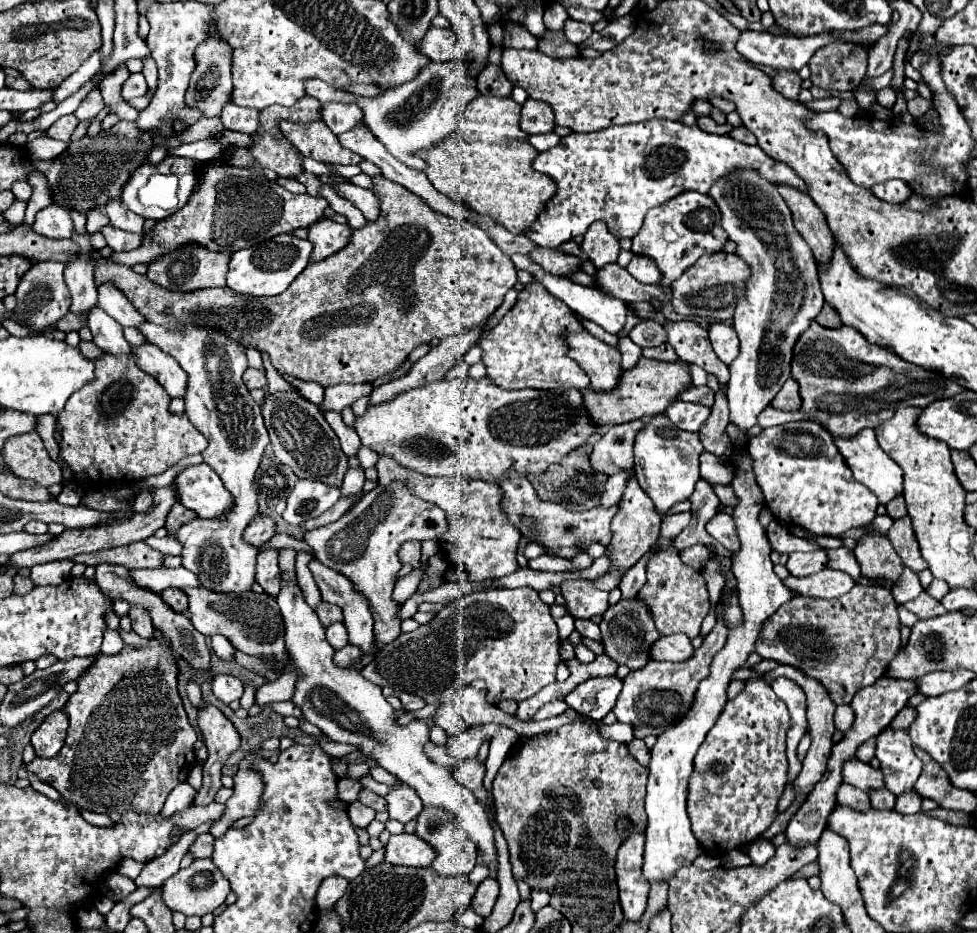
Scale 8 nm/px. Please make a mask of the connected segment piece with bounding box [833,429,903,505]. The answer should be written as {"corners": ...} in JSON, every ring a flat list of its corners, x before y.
{"corners":[[863,429,859,431,859,435,853,435,853,439,843,439,843,437,833,437,835,445,839,447,839,453,843,455,845,463,851,467,853,477,863,483,865,487,869,487,881,505,887,505,891,499,895,499,897,495,903,493,903,471,897,463,893,463,893,459,881,451,877,439,875,439,875,431,873,429]]}

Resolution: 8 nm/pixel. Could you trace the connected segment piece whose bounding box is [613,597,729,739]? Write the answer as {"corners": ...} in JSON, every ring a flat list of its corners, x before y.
{"corners":[[723,597,719,599,715,609,717,625,705,637,703,645,695,651,695,655,691,655,691,659,685,659,681,663,649,661,645,667,637,671,629,671,629,675,623,679,623,689,617,697,617,709,613,709,613,713,617,715,621,723,627,723,639,729,639,739,645,739,647,735,661,735,667,727,679,723,683,715,689,711,699,681,703,681,709,675,709,665,715,657,715,651,719,651,727,639,729,629,723,623,721,605,723,605]]}

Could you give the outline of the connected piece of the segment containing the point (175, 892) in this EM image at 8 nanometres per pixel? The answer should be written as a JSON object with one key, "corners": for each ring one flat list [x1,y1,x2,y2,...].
{"corners":[[197,859,187,869,179,869,173,877,169,877,161,885,161,899,167,905,169,911,179,911,183,915,197,915,203,917,207,913,213,913,225,897,231,893,227,879,221,875,221,871,213,865,211,859]]}

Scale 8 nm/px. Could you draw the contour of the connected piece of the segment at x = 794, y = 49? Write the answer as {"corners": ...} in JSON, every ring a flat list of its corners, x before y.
{"corners":[[743,31,737,39,737,51,753,63,799,71,809,63,817,49,835,41,839,39,827,33,815,37,791,37,773,35,769,31]]}

